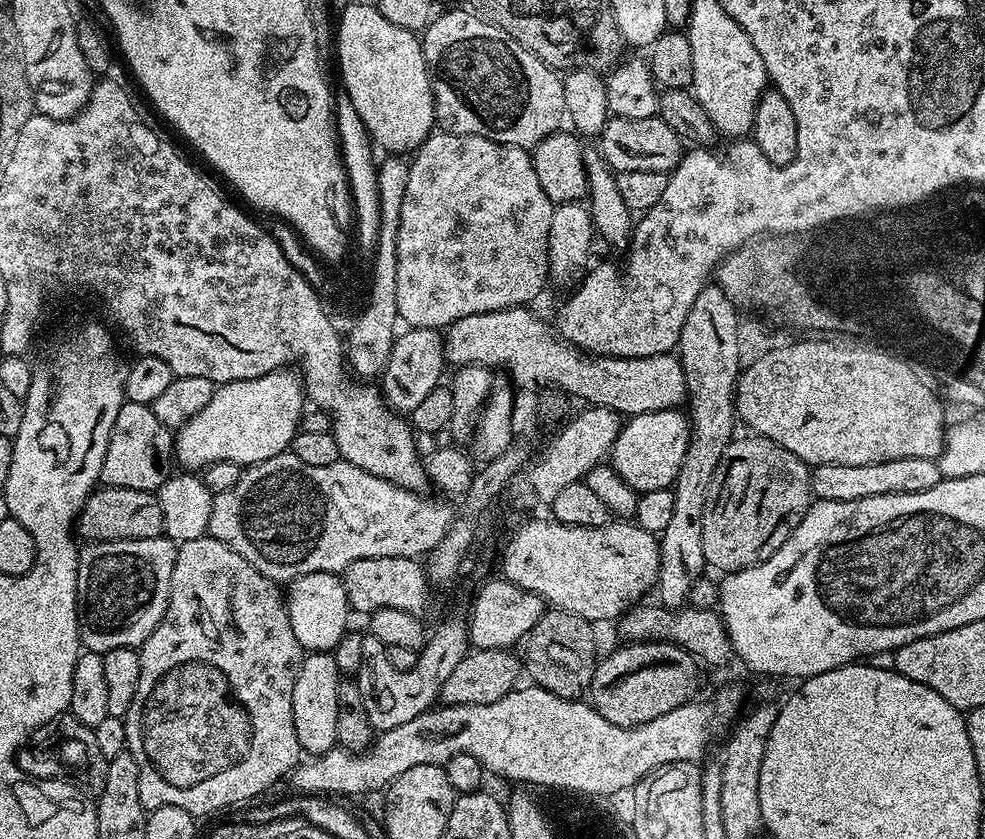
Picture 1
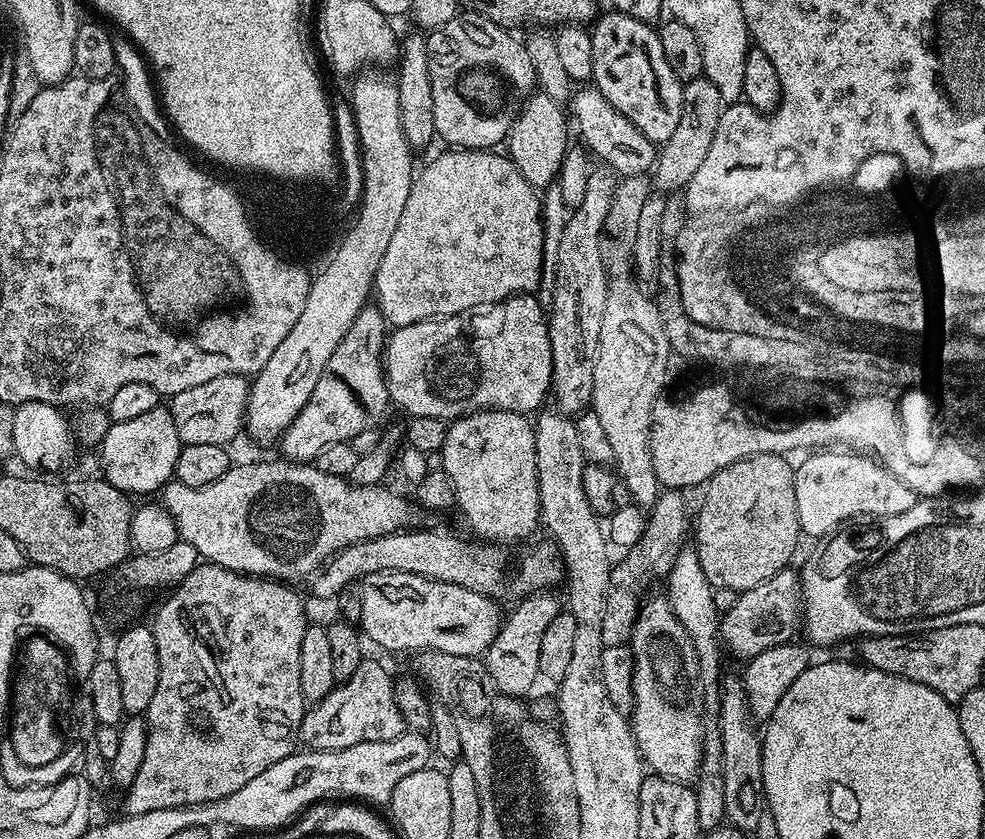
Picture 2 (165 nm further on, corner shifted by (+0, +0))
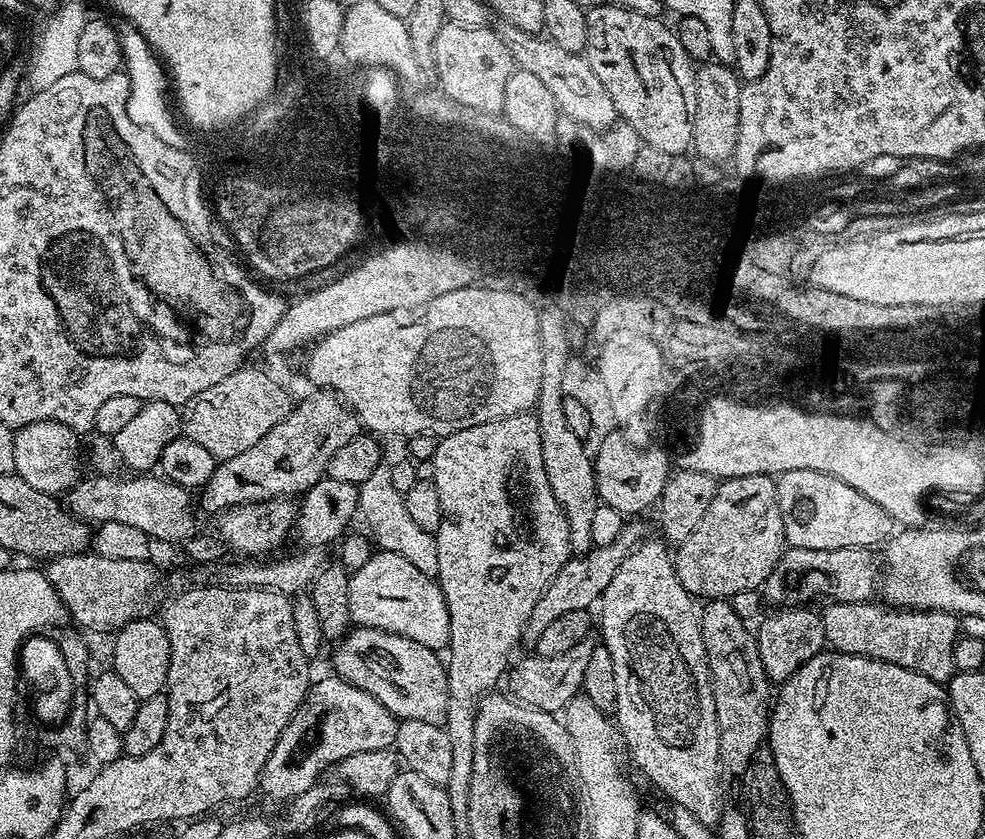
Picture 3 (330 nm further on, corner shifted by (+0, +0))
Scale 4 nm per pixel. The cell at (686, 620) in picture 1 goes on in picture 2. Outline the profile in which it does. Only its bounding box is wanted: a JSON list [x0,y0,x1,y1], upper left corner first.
[720,567,802,662]

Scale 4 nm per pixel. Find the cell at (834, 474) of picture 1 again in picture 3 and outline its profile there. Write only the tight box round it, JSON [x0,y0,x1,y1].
[776,468,894,550]

